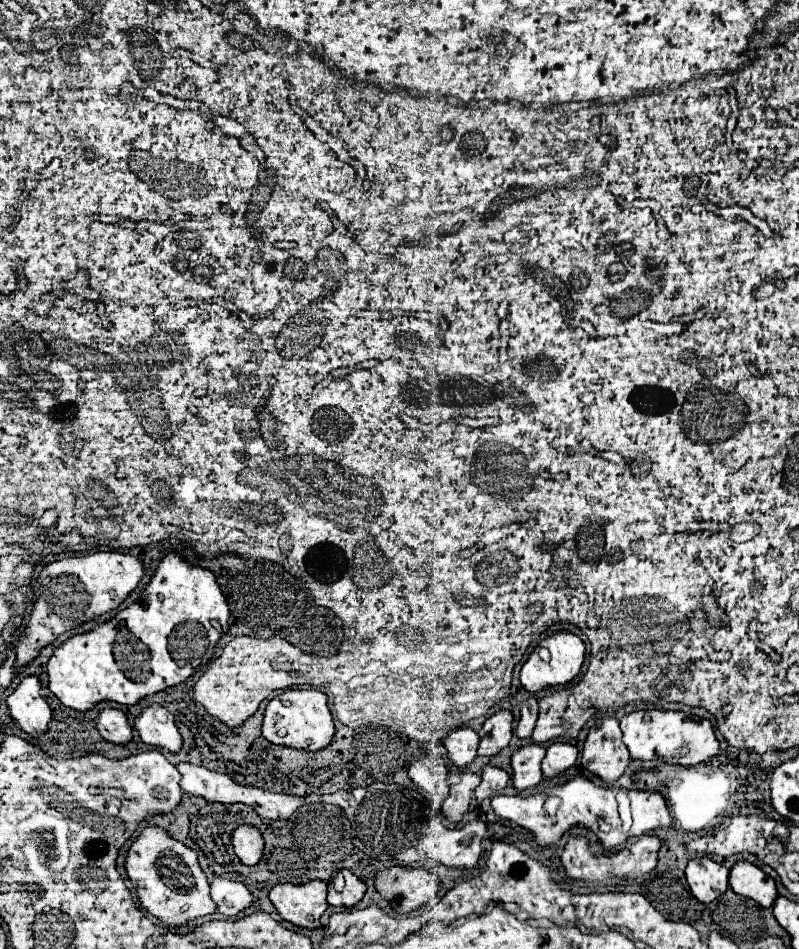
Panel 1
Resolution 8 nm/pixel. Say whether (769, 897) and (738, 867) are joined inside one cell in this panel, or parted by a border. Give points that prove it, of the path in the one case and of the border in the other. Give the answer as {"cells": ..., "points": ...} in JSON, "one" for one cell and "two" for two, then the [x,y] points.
{"cells":"one","points":[[755,882]]}

